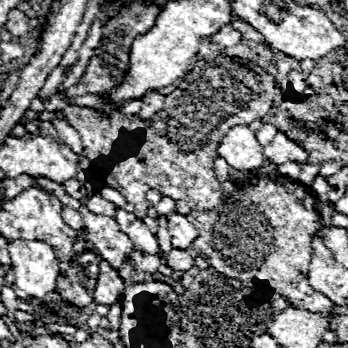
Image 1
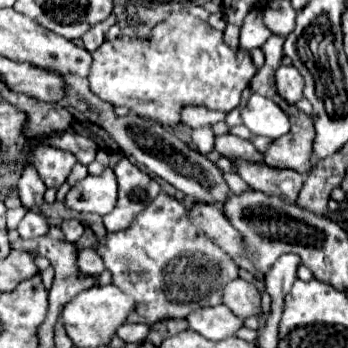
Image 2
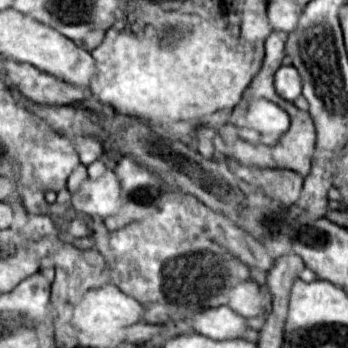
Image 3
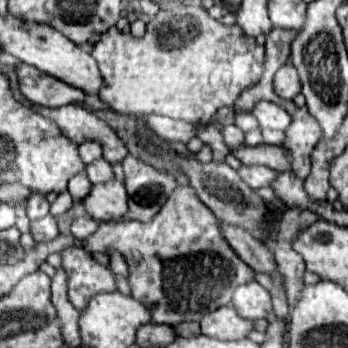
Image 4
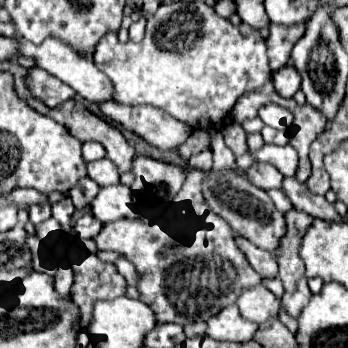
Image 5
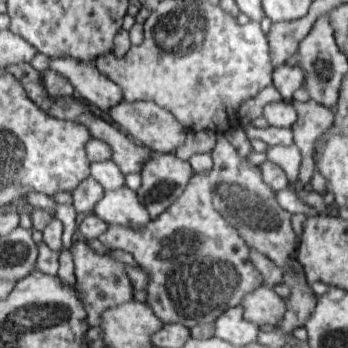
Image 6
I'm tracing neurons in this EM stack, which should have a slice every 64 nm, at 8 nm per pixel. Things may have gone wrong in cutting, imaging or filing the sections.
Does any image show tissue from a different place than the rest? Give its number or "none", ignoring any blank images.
1

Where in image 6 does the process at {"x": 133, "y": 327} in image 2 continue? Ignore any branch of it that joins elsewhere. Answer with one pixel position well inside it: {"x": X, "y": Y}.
{"x": 172, "y": 336}

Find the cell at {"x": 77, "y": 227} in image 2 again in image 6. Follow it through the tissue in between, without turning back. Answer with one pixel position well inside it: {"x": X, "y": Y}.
{"x": 92, "y": 227}

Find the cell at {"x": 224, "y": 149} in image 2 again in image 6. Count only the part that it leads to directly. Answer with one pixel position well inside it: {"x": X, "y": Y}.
{"x": 288, "y": 158}

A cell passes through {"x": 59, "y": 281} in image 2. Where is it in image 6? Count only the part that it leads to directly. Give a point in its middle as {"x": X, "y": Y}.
{"x": 102, "y": 284}

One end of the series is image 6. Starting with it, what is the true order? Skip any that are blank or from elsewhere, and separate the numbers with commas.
6, 5, 4, 3, 2

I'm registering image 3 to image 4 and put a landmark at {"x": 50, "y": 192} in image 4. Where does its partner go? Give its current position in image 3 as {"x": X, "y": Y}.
{"x": 50, "y": 192}

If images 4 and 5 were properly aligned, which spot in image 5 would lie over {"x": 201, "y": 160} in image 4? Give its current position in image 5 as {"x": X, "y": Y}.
{"x": 201, "y": 160}

